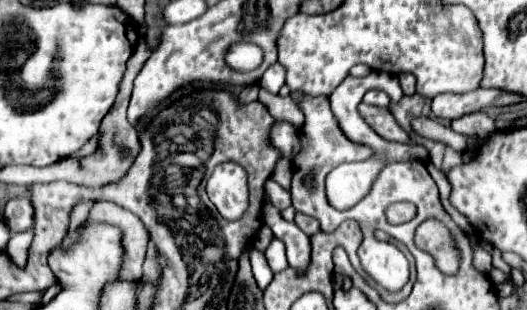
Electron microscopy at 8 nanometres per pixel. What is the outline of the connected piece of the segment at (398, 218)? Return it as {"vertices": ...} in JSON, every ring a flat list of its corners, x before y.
{"vertices":[[399,202,390,205,386,210,386,217,391,224,401,224,415,216,415,206,409,202]]}

